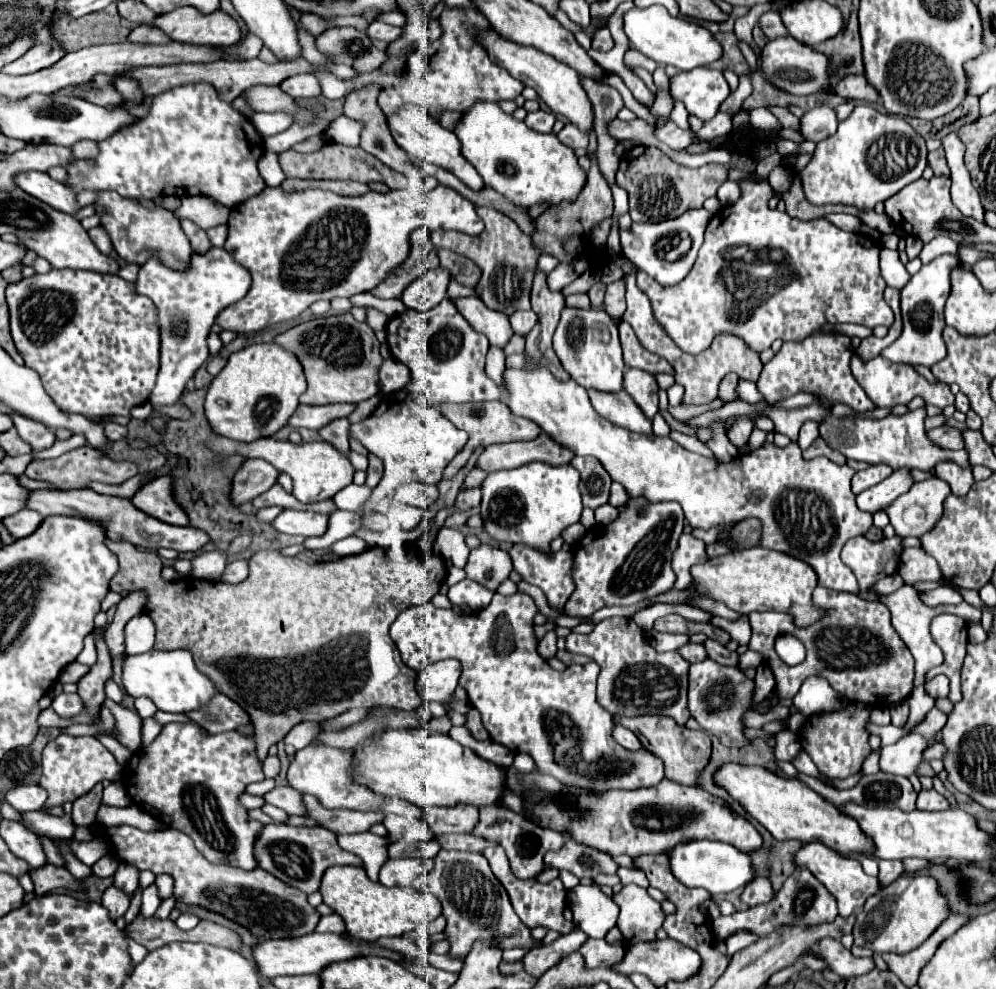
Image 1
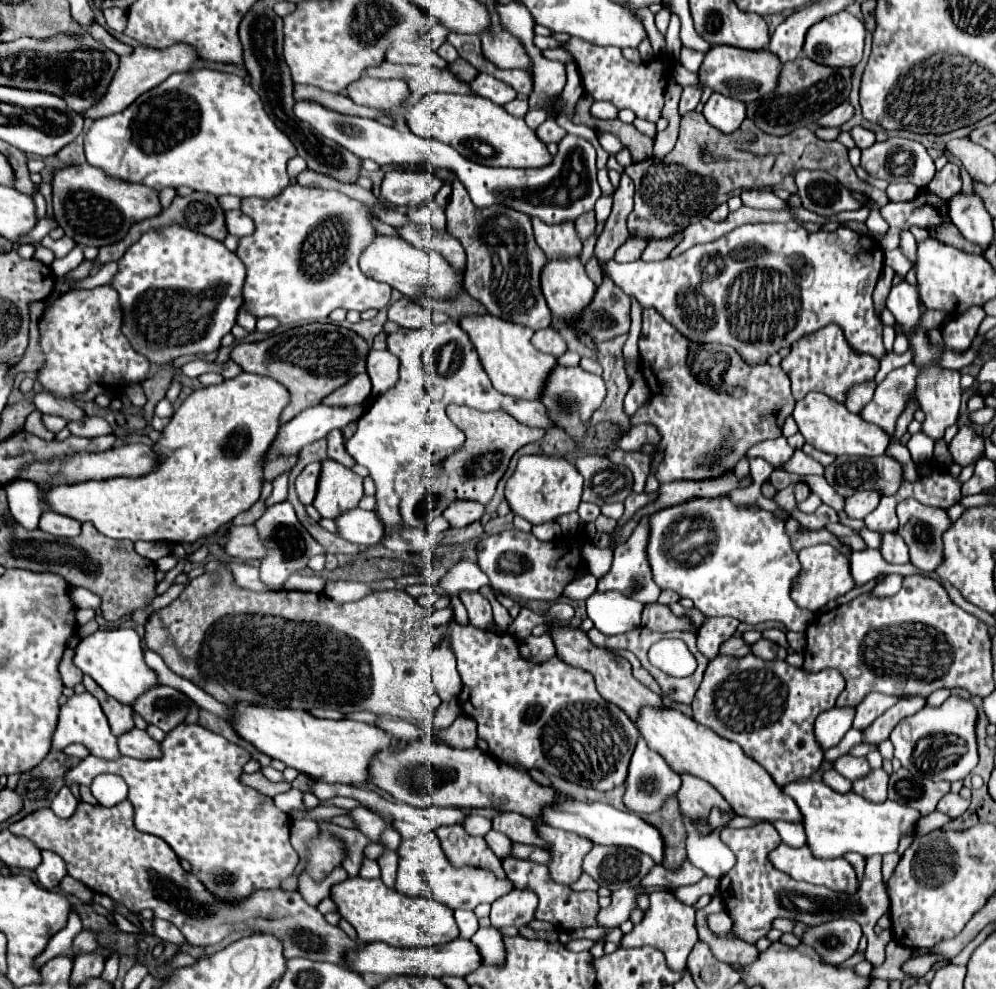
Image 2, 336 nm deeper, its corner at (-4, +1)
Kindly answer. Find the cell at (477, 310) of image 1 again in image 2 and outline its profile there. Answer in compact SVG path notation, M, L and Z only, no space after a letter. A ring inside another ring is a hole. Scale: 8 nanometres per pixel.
M390 235L374 237L374 241L362 251L360 269L366 277L388 283L392 289L398 289L406 297L422 295L426 289L434 291L434 297L454 297L462 285L462 273L456 271L444 257L438 253L424 253L402 241L402 237Z

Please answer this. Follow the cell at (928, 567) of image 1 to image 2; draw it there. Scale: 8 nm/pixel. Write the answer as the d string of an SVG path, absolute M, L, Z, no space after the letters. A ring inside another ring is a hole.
M882 533L880 555L886 563L908 563L908 547L898 533Z

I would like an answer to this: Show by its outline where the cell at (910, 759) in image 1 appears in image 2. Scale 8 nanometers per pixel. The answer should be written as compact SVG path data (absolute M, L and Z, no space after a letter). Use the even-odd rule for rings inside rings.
M950 695L942 705L926 705L926 709L902 719L890 735L894 745L894 757L910 773L918 777L930 777L932 781L958 781L966 779L978 765L976 743L978 709L970 699Z

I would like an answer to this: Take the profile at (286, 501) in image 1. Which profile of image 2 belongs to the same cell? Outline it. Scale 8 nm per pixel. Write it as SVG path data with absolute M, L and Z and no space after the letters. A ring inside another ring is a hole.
M288 501L268 507L266 513L256 523L258 523L260 537L264 539L264 543L268 547L268 555L262 559L262 565L260 565L260 579L268 589L274 589L274 591L284 589L286 579L296 569L304 569L310 557L326 555L324 547L318 545L318 541L302 527L302 523L298 521L298 517L296 517L296 513Z

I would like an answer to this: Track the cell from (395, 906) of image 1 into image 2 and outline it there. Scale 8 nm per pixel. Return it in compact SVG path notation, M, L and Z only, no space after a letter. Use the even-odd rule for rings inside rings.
M352 877L338 883L332 891L332 899L338 905L338 913L356 929L362 943L382 941L392 947L438 947L458 939L460 931L454 921L454 911L440 905L434 899L408 897L396 889L386 887L380 879Z

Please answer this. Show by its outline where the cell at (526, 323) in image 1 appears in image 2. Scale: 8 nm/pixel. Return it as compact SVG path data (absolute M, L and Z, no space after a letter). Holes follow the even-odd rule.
M546 327L546 329L540 329L540 331L536 331L534 333L534 337L532 337L532 341L534 341L534 347L536 349L540 349L540 351L544 351L544 353L550 353L552 357L560 357L560 355L564 355L566 353L566 343L564 343L564 339L560 337L560 333L556 333L554 329L550 329L550 327Z

